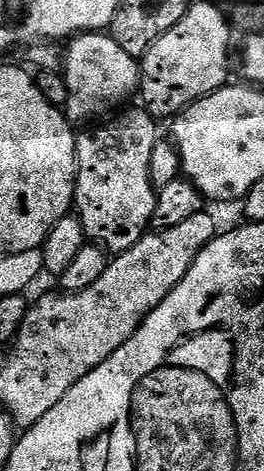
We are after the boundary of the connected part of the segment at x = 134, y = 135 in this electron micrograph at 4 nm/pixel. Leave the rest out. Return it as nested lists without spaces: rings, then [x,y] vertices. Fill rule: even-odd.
[[[138,109],[116,113],[84,129],[87,131],[78,135],[75,144],[77,217],[88,239],[111,252],[128,250],[140,242],[155,211],[157,187],[151,182],[149,164],[161,134],[156,119],[146,109]]]

